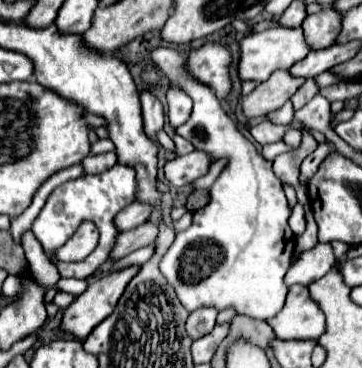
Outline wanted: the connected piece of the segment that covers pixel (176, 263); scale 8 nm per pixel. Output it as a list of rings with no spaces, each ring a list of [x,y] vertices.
[[[156,46],[150,50],[150,58],[194,100],[190,120],[176,132],[214,160],[230,160],[210,188],[210,204],[194,212],[188,230],[176,234],[174,244],[160,262],[160,270],[190,312],[202,306],[214,306],[218,310],[232,306],[238,314],[268,320],[284,306],[288,294],[284,274],[294,254],[294,236],[288,226],[290,204],[284,196],[282,182],[276,178],[272,162],[258,154],[254,144],[238,132],[236,122],[222,110],[214,92],[178,74],[184,58],[174,48]]]

